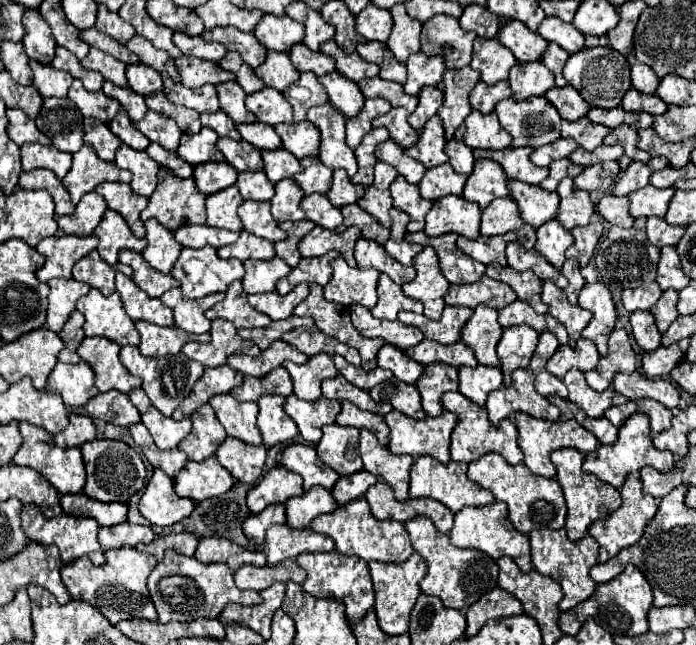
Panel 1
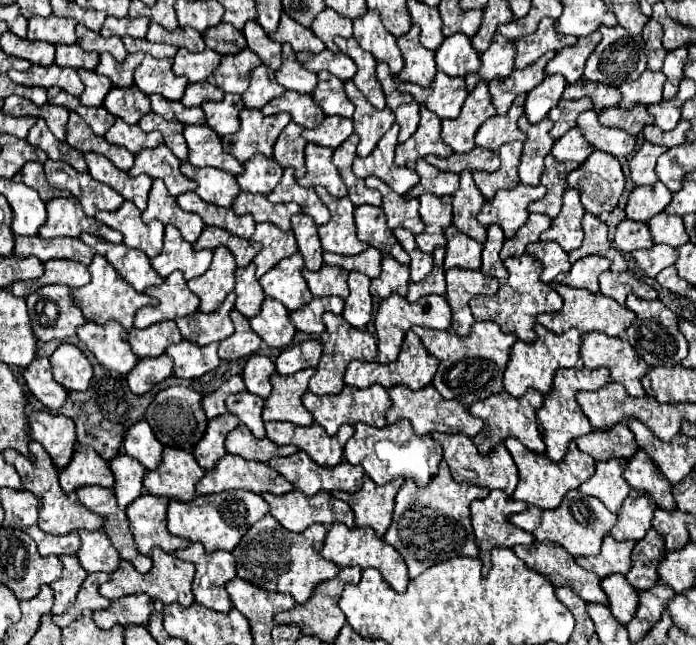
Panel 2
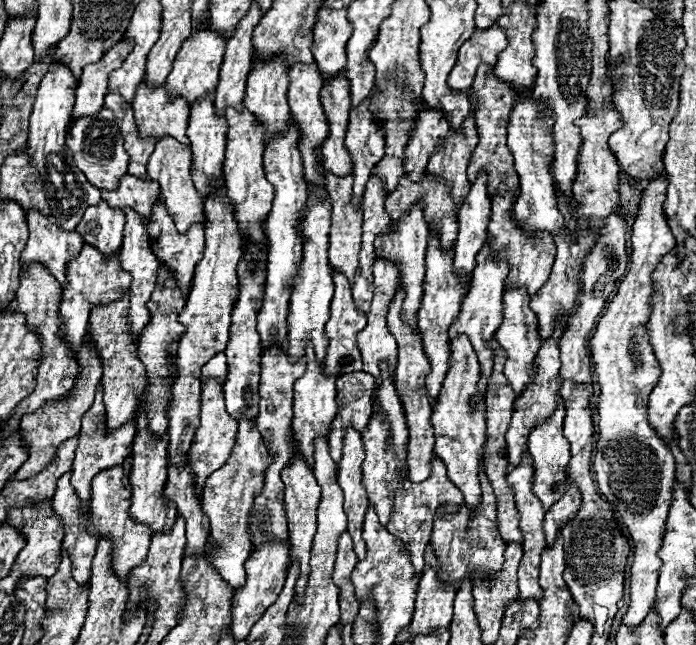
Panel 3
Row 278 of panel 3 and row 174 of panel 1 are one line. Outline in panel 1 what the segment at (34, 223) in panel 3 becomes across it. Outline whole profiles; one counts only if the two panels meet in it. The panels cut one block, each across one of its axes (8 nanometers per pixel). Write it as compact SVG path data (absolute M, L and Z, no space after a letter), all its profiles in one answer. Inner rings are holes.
M24 144L22 150L22 168L24 170L36 170L36 168L48 168L56 172L58 178L68 174L72 166L72 154L60 152L56 146L40 146L40 144Z

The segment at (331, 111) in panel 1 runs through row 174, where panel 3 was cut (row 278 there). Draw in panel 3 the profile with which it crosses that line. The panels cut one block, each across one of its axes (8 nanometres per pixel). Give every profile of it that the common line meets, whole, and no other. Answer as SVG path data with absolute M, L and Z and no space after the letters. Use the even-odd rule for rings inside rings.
M326 172L326 190L332 198L332 228L330 228L330 246L328 246L328 258L336 272L342 272L348 276L350 282L354 282L354 272L358 268L358 252L360 252L360 216L362 206L352 206L352 172L348 176L336 176L332 172Z

